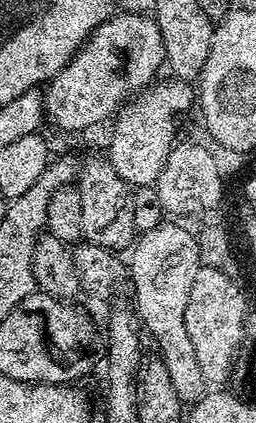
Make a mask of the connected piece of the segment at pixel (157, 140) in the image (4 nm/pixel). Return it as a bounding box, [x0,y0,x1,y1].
[107,79,195,190]

